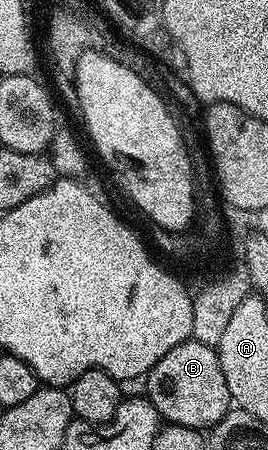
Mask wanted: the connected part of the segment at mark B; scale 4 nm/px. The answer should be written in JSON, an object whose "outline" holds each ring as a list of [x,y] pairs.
{"outline":[[[193,338],[183,340],[174,346],[174,350],[162,354],[148,371],[146,383],[146,399],[155,406],[161,421],[170,424],[208,430],[233,407],[226,374],[222,374],[219,351]]]}

